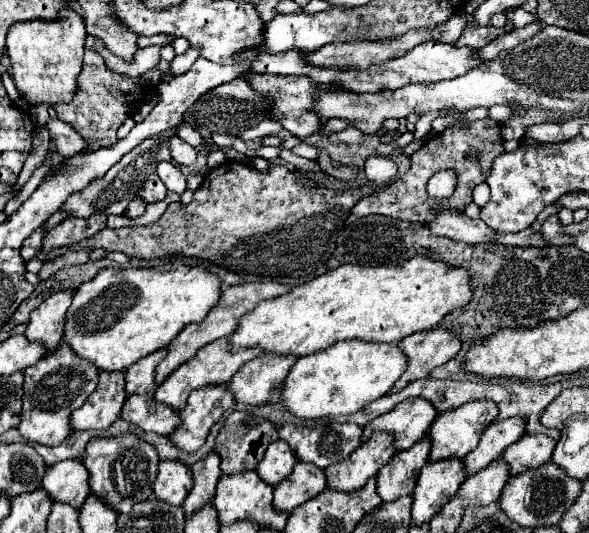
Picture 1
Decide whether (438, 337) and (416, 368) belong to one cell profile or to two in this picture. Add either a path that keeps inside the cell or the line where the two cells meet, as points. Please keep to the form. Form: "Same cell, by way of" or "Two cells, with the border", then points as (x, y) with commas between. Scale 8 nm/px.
Same cell, by way of (427, 349)

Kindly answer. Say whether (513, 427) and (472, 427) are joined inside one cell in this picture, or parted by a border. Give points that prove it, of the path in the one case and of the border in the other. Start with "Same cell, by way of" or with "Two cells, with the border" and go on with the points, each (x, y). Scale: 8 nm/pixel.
Two cells, with the border (462, 459), (471, 450), (477, 448), (483, 432), (496, 419)

